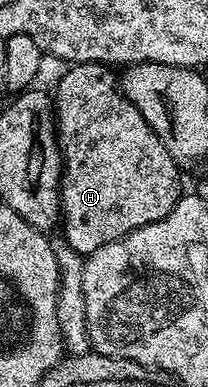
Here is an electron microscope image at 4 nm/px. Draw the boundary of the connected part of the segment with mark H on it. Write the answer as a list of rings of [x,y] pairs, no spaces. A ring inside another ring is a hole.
[[[75,64],[66,67],[66,69],[66,72],[61,76],[61,81],[57,84],[57,96],[55,92],[55,119],[63,161],[61,169],[61,214],[63,217],[63,228],[65,224],[63,240],[64,243],[73,247],[76,252],[80,252],[82,257],[87,257],[95,250],[99,250],[99,246],[107,246],[107,242],[115,242],[119,238],[131,234],[131,230],[139,230],[139,226],[147,226],[151,222],[159,222],[159,218],[166,216],[183,195],[183,189],[181,189],[183,172],[171,158],[167,146],[163,146],[163,142],[159,142],[159,134],[155,134],[155,130],[151,130],[151,126],[147,126],[143,114],[139,114],[139,110],[134,104],[123,95],[119,87],[118,77],[115,75],[112,67],[103,64]]]

